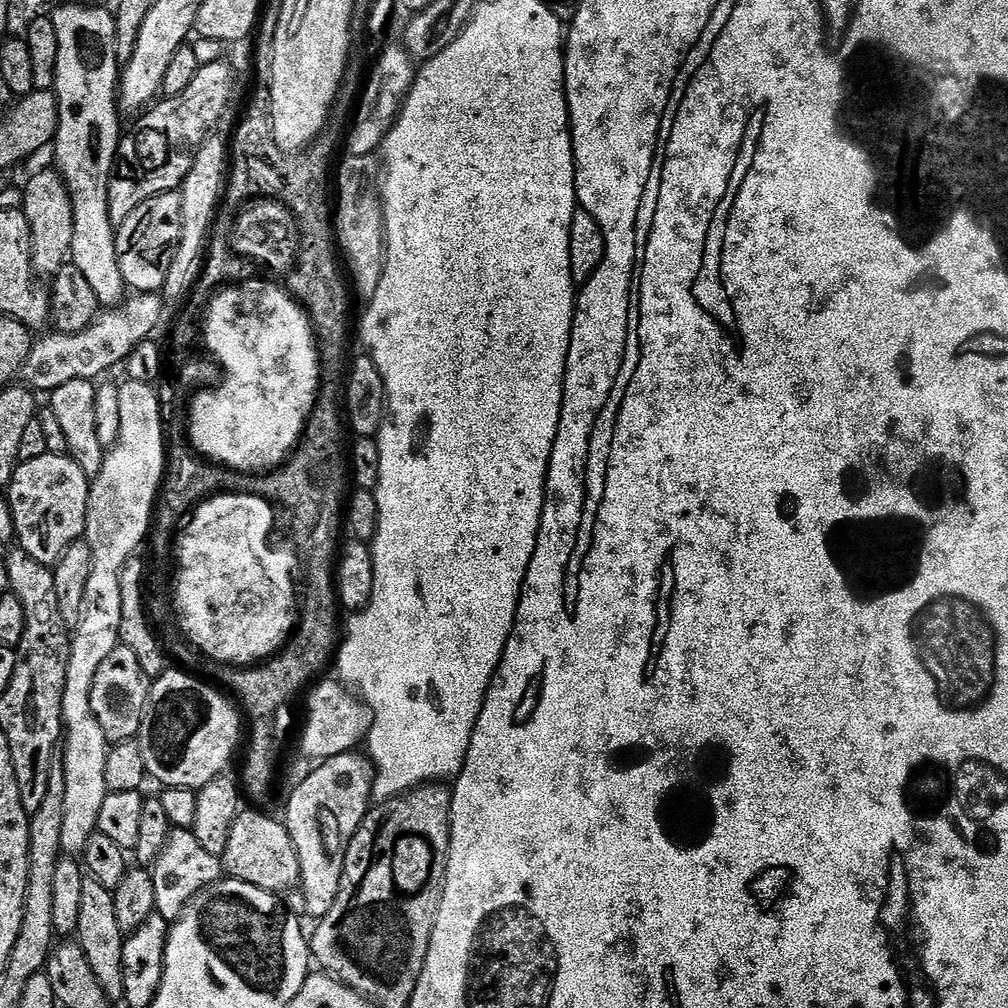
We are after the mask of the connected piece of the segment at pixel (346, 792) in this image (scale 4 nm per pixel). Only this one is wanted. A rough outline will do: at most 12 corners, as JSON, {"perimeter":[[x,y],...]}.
{"perimeter":[[367,755],[321,760],[288,800],[308,906],[338,894],[374,796]]}

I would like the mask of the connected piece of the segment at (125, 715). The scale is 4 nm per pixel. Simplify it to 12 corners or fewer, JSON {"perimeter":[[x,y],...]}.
{"perimeter":[[117,646],[90,710],[109,742],[139,737],[150,677]]}

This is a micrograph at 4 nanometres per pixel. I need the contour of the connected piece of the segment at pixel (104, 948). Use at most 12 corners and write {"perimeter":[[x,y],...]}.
{"perimeter":[[86,878],[74,936],[108,999],[123,1001],[113,892]]}

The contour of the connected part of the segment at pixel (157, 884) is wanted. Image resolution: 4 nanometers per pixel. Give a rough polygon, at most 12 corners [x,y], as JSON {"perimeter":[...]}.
{"perimeter":[[186,828],[150,868],[155,915],[170,922],[222,876]]}

